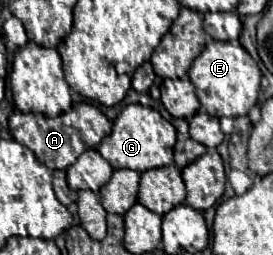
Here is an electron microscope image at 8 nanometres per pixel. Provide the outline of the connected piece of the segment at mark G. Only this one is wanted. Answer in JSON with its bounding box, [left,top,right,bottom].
[97,103,175,173]

